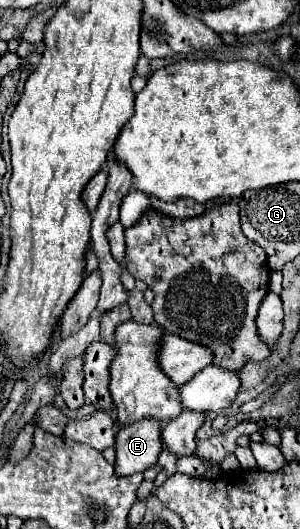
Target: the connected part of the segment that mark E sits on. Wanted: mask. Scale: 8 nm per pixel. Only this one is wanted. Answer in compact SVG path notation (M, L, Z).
M144 418L122 426L116 434L116 476L128 476L154 466L162 446L160 420Z

